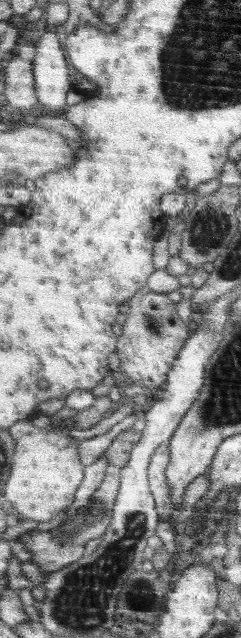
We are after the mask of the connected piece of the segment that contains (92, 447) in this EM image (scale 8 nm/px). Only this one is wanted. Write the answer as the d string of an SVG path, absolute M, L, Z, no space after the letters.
M136 411L131 416L124 418L120 423L112 426L108 432L80 442L80 455L82 463L86 466L94 465L102 459L108 448L114 444L115 440L122 432L129 430L138 419L141 419L142 412Z

